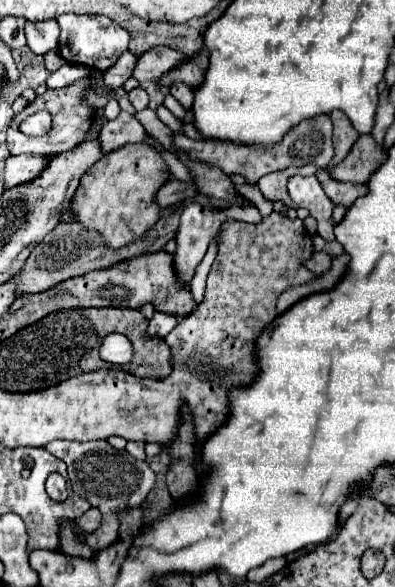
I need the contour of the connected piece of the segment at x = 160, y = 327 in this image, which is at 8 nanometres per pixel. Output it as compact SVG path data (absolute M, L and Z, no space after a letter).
M155 312L155 316L149 320L147 338L165 338L175 328L175 324L177 324L175 316L167 316L163 312Z

